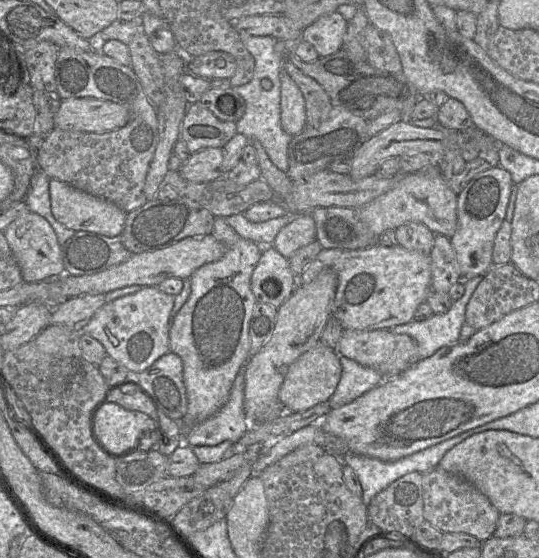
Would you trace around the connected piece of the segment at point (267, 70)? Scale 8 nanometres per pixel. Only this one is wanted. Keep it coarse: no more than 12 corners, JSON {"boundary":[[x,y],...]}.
{"boundary":[[238,32],[255,61],[237,133],[258,140],[271,162],[288,169],[293,136],[280,120],[277,39]]}

